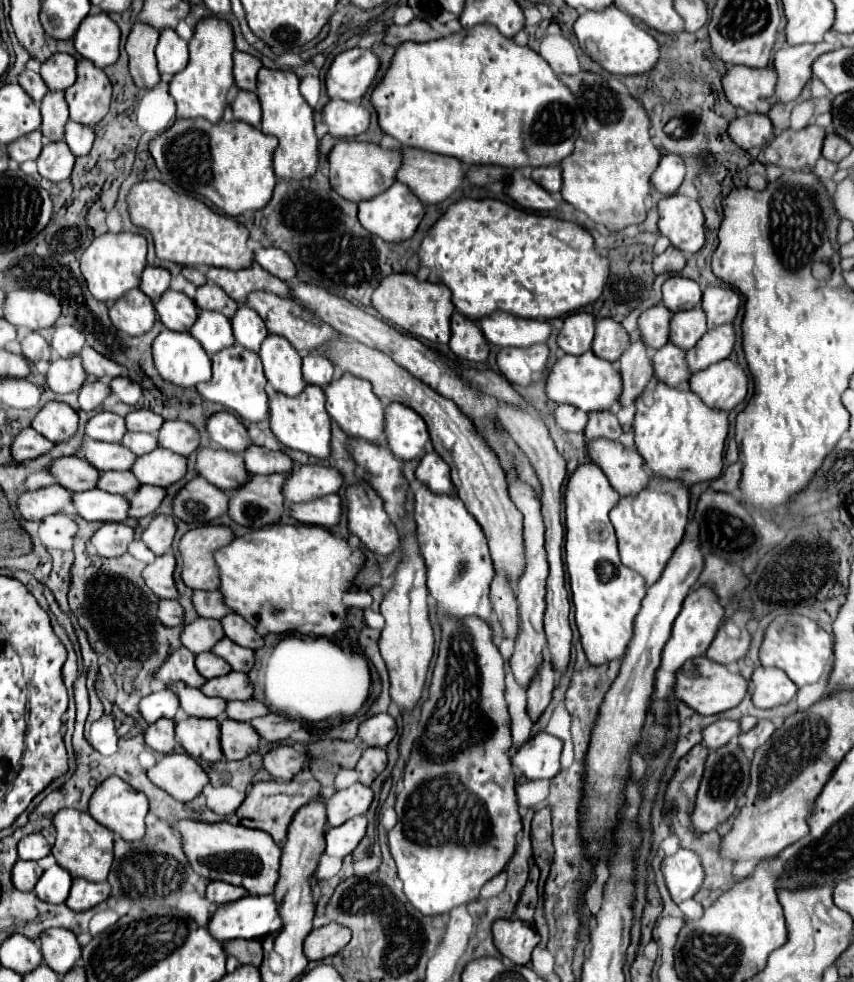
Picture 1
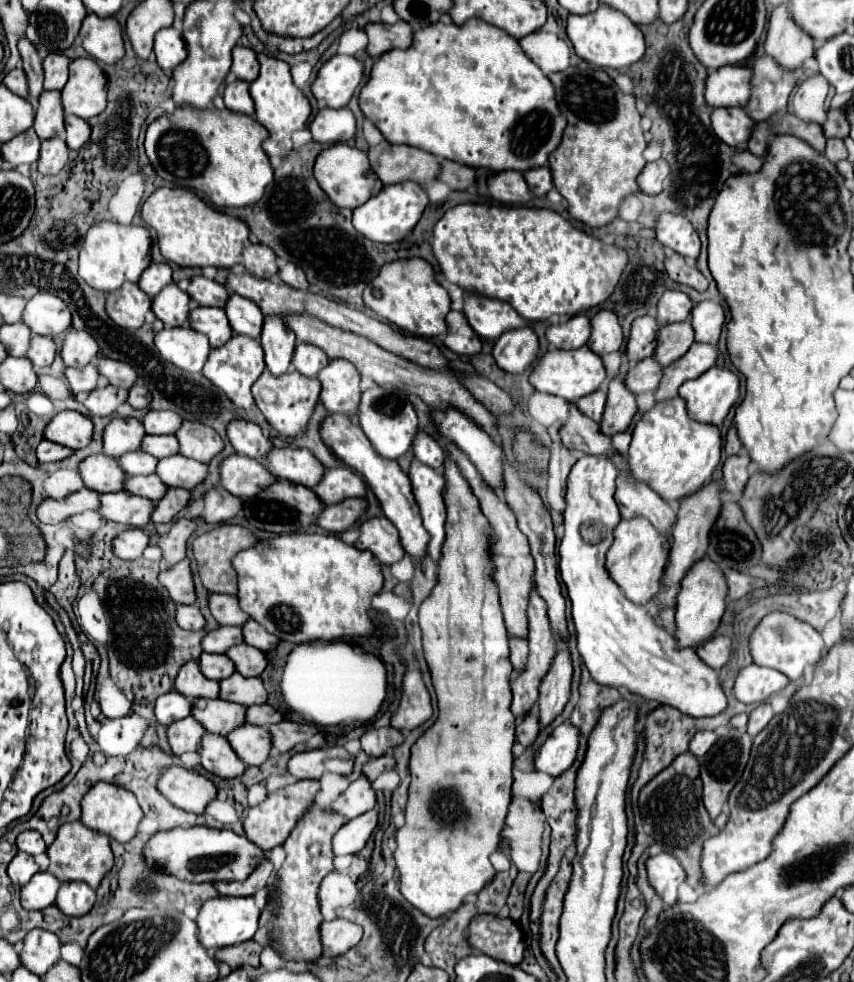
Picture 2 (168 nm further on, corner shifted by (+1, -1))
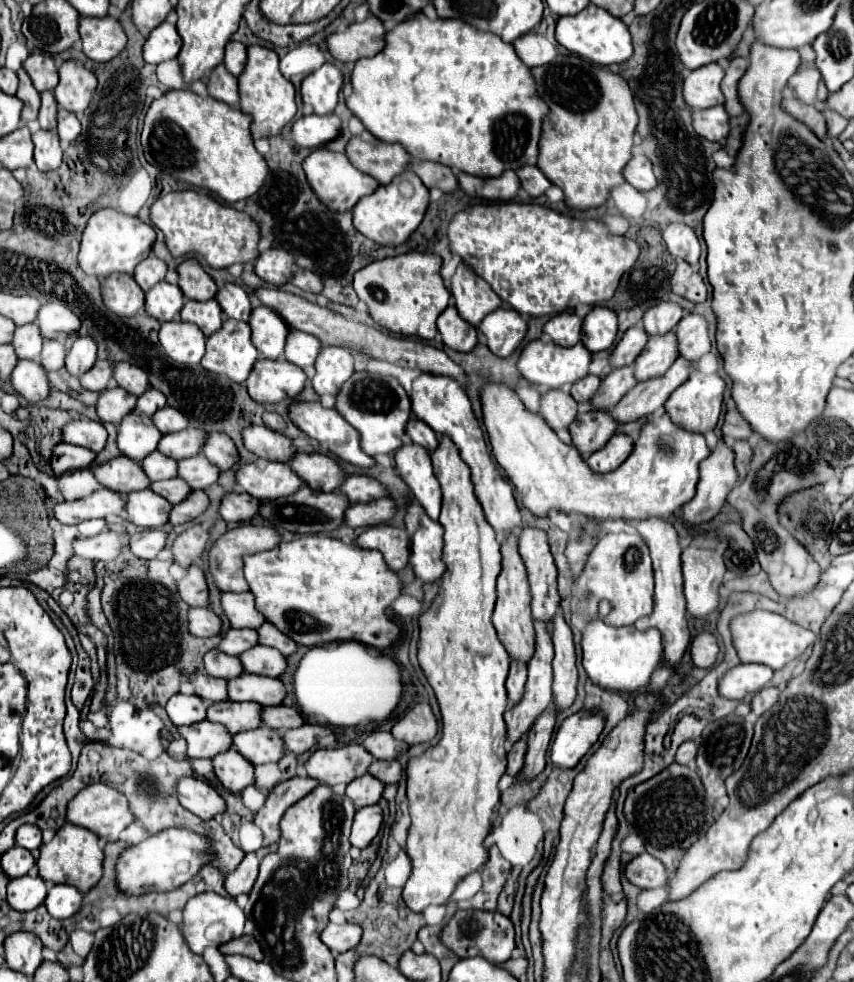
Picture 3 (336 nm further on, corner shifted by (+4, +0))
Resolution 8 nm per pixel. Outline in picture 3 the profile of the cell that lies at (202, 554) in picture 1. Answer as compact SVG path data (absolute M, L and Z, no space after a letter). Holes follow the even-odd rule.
M242 525L236 527L228 533L224 533L214 547L210 549L210 573L216 581L216 585L220 587L220 591L248 591L248 583L244 579L244 555L252 555L252 553L260 553L260 551L268 551L274 549L280 543L280 535L276 529L272 527L256 527L256 525Z

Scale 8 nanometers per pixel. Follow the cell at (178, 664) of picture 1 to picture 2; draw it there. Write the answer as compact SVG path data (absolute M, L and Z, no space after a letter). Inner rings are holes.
M187 660L175 678L175 690L189 700L193 700L193 698L217 698L219 696L219 682L207 680L201 674L199 664L195 660Z

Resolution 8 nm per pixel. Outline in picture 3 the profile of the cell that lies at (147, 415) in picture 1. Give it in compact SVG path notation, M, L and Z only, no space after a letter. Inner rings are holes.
M164 407L164 409L156 411L152 421L164 433L176 433L176 431L184 431L188 427L188 419L180 411L176 411L174 407Z

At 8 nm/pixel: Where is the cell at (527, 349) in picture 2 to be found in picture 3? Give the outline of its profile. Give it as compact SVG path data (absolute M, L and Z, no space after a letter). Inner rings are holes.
M498 307L484 317L478 329L484 333L490 351L498 357L508 357L514 353L526 337L526 321L514 309L504 307Z

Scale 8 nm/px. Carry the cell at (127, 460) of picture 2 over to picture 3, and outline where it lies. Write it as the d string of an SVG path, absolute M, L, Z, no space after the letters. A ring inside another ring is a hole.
M154 451L146 459L142 459L140 465L144 467L144 473L152 481L162 481L162 479L174 479L174 477L178 477L178 461L166 457L160 451Z

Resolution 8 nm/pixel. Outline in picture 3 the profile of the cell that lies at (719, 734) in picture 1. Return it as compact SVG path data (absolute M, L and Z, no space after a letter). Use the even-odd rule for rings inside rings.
M686 741L686 743L682 743L682 745L678 747L678 751L676 751L676 763L680 763L680 765L688 765L688 763L696 757L696 751L698 751L698 747L696 747L694 741Z

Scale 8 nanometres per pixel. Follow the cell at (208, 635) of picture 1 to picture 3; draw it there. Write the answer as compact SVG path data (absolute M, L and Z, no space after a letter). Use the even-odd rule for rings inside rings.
M230 629L224 635L218 649L226 651L228 655L242 655L244 651L248 651L254 645L258 645L258 631L256 629Z

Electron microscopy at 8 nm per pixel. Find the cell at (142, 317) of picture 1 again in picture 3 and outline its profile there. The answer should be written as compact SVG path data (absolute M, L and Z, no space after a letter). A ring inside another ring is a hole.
M108 275L102 281L102 299L104 305L120 315L120 317L132 317L144 307L144 291L134 281L132 275Z

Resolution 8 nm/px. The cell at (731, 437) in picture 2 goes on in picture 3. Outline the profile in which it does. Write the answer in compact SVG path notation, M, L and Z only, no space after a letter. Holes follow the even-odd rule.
M728 401L728 411L724 415L724 425L722 425L722 435L724 439L748 439L752 435L752 427L744 423L744 417L738 413L734 401Z

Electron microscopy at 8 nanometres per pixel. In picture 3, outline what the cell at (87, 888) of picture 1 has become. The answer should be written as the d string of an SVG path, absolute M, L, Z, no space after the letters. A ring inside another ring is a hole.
M52 885L48 889L44 905L54 919L68 919L80 909L80 899L82 899L82 893L76 891L76 887Z

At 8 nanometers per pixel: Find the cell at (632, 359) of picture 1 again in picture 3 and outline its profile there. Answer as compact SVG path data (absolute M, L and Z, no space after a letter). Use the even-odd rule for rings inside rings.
M580 407L576 419L570 423L568 431L572 437L572 445L582 455L592 455L594 451L602 449L608 439L614 435L618 423L606 411L592 411L588 407Z

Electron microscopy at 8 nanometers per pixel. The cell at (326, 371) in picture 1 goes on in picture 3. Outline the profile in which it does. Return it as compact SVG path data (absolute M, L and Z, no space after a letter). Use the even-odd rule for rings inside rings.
M292 329L288 333L288 341L286 341L286 359L294 365L298 365L308 377L312 377L312 371L314 371L314 359L320 351L322 343L320 339L316 339L314 335L308 335L304 331L298 331L298 329Z

